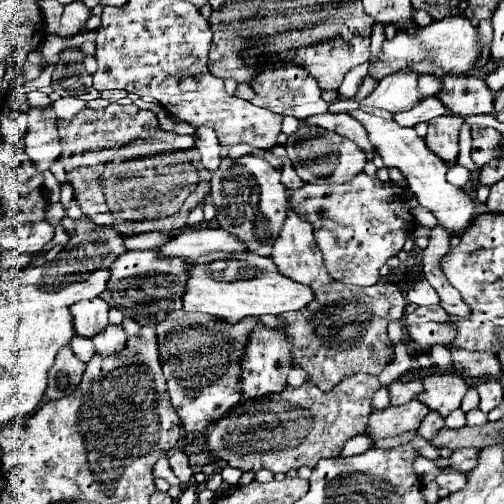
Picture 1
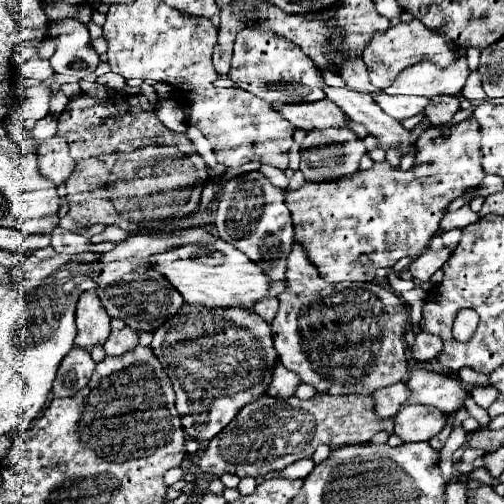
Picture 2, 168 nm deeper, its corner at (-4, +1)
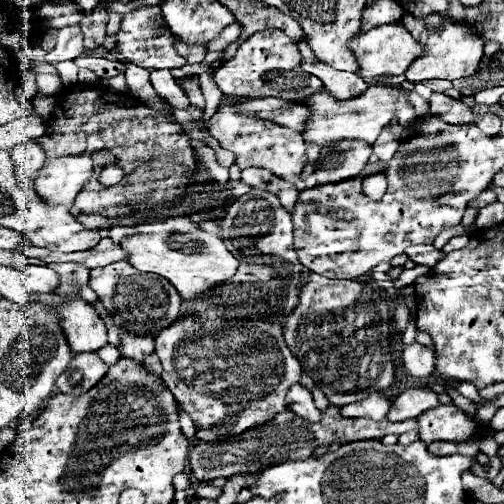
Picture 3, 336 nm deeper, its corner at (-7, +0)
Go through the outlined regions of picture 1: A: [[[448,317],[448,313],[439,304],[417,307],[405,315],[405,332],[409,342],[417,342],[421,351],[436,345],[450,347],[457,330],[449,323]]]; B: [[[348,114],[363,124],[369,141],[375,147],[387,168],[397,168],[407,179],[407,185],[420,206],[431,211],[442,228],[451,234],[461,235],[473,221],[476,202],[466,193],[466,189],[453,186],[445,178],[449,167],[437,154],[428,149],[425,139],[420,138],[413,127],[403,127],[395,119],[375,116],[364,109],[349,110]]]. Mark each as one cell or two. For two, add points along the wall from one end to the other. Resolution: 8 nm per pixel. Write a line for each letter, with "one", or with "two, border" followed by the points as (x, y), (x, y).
A: one
B: one

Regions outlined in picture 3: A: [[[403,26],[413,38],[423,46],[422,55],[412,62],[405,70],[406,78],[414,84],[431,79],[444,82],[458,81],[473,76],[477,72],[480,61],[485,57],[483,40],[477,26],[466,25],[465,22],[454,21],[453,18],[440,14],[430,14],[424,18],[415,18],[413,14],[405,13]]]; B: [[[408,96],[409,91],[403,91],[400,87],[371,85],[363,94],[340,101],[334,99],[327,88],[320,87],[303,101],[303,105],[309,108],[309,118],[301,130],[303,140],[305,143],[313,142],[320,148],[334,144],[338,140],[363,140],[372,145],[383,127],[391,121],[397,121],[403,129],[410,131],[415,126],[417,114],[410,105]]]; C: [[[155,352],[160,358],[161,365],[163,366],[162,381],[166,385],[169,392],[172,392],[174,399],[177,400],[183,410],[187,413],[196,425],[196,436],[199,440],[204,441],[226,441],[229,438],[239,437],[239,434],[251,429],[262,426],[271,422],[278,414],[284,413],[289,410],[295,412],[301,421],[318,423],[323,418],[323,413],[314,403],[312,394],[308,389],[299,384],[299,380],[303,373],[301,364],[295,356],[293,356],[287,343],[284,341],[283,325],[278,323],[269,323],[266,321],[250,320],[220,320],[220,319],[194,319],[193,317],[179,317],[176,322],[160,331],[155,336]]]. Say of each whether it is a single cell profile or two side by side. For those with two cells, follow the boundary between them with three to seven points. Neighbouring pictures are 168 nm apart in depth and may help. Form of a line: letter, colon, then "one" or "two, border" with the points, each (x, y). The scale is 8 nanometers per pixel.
A: one
B: one
C: two, border (298, 383), (295, 383), (286, 393), (289, 409)

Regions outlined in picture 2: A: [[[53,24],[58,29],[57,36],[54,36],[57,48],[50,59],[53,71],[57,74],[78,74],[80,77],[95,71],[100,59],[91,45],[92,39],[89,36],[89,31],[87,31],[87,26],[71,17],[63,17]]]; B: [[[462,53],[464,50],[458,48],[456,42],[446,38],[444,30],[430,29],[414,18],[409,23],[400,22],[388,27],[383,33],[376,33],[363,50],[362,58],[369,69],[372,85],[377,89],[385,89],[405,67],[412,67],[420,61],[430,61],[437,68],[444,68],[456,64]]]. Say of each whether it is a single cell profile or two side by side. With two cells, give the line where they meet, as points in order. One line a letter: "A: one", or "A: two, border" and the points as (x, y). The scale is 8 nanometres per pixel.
A: one
B: one

